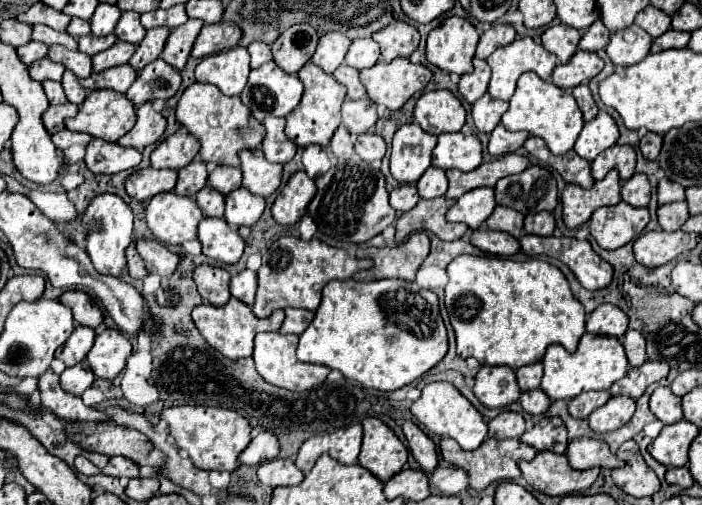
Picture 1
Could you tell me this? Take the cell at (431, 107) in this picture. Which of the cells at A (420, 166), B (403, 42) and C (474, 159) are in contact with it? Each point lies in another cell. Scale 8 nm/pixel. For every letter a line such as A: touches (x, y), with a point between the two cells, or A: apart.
A: touches (424, 129)
B: apart
C: touches (448, 132)

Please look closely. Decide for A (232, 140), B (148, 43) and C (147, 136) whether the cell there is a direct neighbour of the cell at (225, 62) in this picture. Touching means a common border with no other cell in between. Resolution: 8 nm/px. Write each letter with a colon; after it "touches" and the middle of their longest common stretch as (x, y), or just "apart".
A: touches (218, 88)
B: apart
C: apart

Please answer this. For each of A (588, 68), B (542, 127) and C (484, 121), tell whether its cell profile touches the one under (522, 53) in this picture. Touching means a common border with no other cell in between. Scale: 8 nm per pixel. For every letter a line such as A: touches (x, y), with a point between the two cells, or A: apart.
A: touches (552, 71)
B: touches (523, 73)
C: touches (496, 98)

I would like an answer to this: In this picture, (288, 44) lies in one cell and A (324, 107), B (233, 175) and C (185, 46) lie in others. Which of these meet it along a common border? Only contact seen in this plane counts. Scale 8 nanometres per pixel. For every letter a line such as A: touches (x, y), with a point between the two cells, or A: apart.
A: touches (303, 65)
B: apart
C: apart

